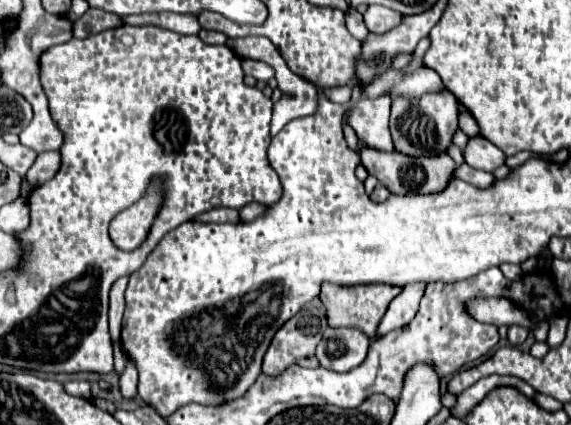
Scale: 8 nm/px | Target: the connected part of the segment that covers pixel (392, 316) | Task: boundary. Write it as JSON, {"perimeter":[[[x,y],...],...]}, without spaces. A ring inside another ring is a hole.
{"perimeter":[[[424,282],[408,284],[408,286],[402,288],[402,292],[390,302],[388,312],[384,314],[384,318],[382,318],[380,326],[378,326],[378,336],[388,334],[390,330],[406,326],[416,316],[420,298],[424,294],[424,288],[426,288]]]}

